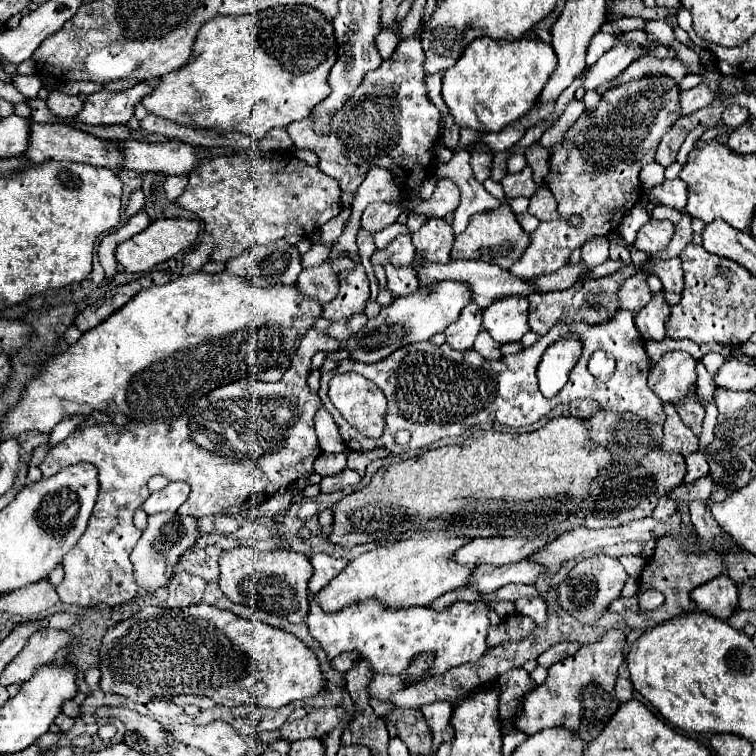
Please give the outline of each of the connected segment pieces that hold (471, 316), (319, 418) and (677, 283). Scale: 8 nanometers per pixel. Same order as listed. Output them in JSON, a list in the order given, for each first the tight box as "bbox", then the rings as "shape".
[{"bbox":[445,302,483,350],"shape":[[[469,302],[461,310],[459,320],[455,320],[451,326],[447,326],[447,330],[445,330],[447,344],[453,346],[455,350],[471,350],[473,340],[477,338],[477,334],[481,330],[481,322],[483,322],[481,308],[473,302]]]},{"bbox":[314,407,346,453],"shape":[[[322,407],[314,418],[315,431],[323,453],[339,453],[346,447],[331,414]]]},{"bbox":[641,256,683,292],"shape":[[[679,256],[669,258],[669,260],[649,258],[641,268],[655,274],[663,282],[663,290],[667,290],[667,292],[681,292],[683,290],[683,270],[681,270]]]}]

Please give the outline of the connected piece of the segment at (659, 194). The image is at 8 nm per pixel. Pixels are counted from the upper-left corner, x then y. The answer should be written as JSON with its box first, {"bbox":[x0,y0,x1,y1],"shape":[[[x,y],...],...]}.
{"bbox":[645,178,687,210],"shape":[[[681,178],[665,180],[661,186],[653,186],[645,190],[649,202],[659,202],[675,210],[683,210],[687,204],[687,184]]]}

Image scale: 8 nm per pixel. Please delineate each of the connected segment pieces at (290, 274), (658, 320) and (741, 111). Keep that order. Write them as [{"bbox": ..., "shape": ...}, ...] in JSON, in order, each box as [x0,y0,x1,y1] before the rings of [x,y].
[{"bbox":[225,240,301,286],"shape":[[[277,240],[277,242],[271,242],[267,246],[253,246],[249,250],[245,250],[241,256],[235,256],[227,262],[227,268],[225,268],[229,274],[235,274],[235,276],[243,276],[259,286],[295,286],[297,282],[297,276],[301,272],[301,256],[297,252],[295,246],[289,246],[285,244],[285,240]]]},{"bbox":[635,292,671,340],"shape":[[[653,292],[651,302],[635,314],[635,326],[645,340],[665,338],[665,320],[669,318],[671,306],[663,298],[663,292]]]},{"bbox":[723,104,749,128],"shape":[[[733,104],[733,106],[729,106],[729,108],[723,112],[723,122],[725,122],[729,128],[735,128],[735,126],[743,124],[743,122],[747,120],[747,116],[749,116],[749,110],[747,110],[747,108]]]}]

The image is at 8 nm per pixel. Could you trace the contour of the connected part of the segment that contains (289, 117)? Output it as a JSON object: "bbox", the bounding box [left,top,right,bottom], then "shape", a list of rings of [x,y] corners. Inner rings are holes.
{"bbox":[141,6,333,138],"shape":[[[275,6],[249,16],[217,16],[201,26],[191,60],[179,70],[161,76],[157,88],[141,102],[151,114],[185,126],[217,132],[241,132],[253,138],[263,138],[273,128],[283,128],[307,118],[311,110],[331,94],[327,74],[333,64],[333,22],[327,22],[327,18],[311,6]]]}

